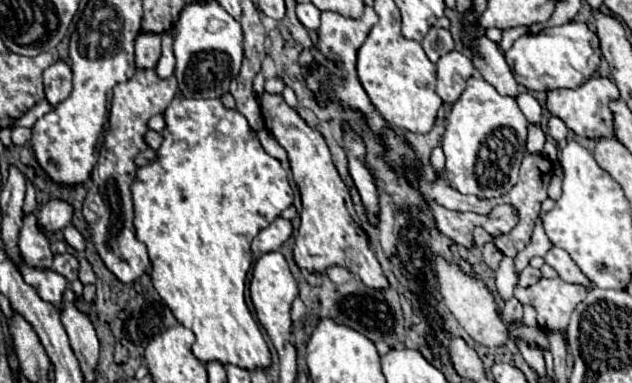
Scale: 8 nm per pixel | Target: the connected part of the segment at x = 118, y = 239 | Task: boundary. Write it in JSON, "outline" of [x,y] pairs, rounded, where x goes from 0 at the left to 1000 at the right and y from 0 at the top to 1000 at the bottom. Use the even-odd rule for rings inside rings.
{"outline":[[[215,180],[212,201],[193,222],[180,227],[180,253],[174,269],[174,332],[158,384],[155,426],[149,431],[146,462],[139,473],[139,509],[133,520],[133,572],[146,587],[146,629],[152,640],[155,666],[168,687],[168,697],[196,739],[209,739],[222,718],[237,708],[237,681],[231,645],[215,624],[212,608],[212,556],[209,556],[209,504],[206,483],[215,462],[218,436],[212,431],[215,399],[228,394],[234,379],[228,368],[228,347],[234,342],[231,316],[256,295],[269,264],[278,253],[282,217],[275,196],[266,206],[253,206],[244,180]]]}

